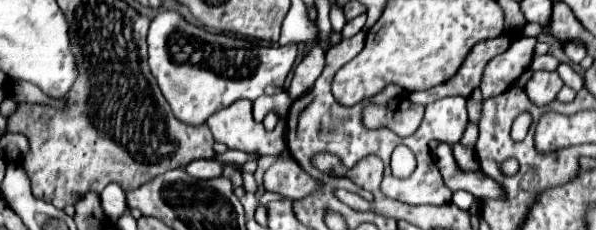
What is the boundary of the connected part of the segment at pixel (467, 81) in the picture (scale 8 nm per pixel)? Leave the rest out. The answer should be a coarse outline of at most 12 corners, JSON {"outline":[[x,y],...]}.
{"outline":[[513,35],[477,43],[447,83],[407,93],[429,105],[447,95],[469,97],[479,87],[483,67],[503,53]]}

